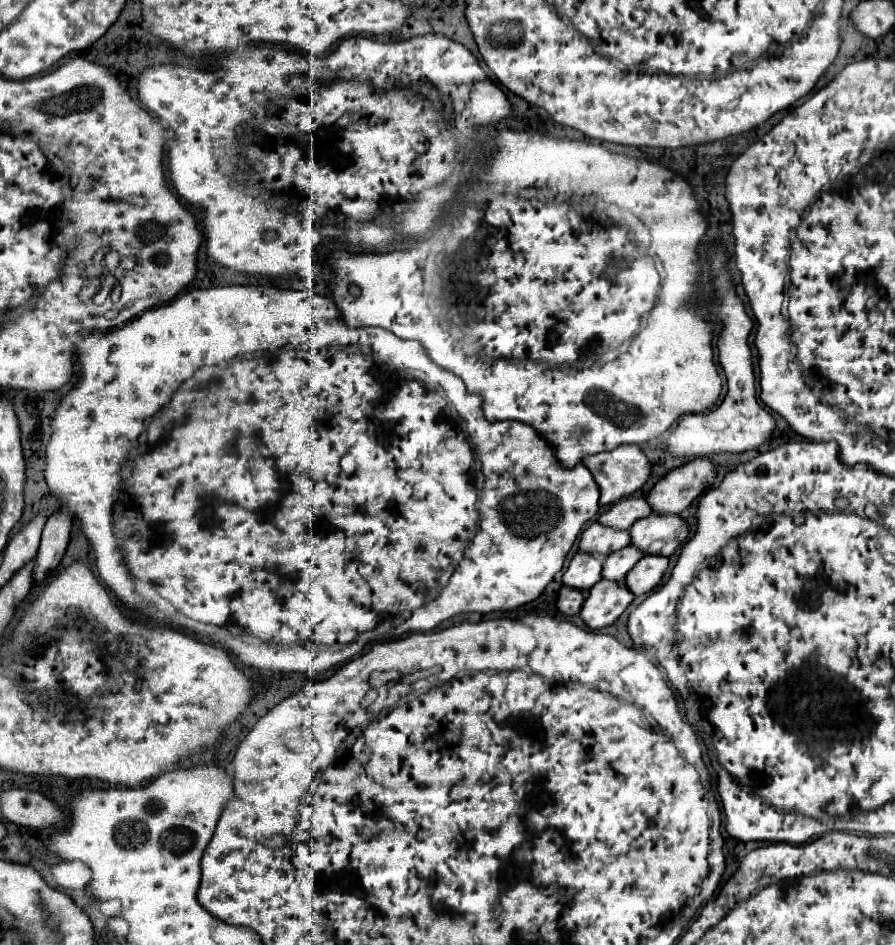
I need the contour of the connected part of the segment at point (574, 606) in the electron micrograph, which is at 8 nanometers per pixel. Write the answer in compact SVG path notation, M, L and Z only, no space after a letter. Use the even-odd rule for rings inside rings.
M563 586L559 590L559 598L557 598L557 608L567 614L567 616L573 616L573 614L579 614L581 612L581 606L585 602L585 596L583 592L579 592L577 588L571 588L571 586Z

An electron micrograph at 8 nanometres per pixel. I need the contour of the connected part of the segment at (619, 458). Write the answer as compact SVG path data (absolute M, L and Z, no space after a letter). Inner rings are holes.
M625 444L625 448L615 448L613 452L601 452L601 456L587 456L583 460L583 464L589 468L589 472L593 474L599 492L601 492L601 506L609 506L615 504L617 500L631 496L633 492L637 492L651 476L651 466L647 456L643 454L643 450L635 444Z

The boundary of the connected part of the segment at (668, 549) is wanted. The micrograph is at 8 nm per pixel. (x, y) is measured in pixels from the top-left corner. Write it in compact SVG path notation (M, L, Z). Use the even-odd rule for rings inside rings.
M649 514L641 520L637 520L631 526L631 544L637 548L643 548L645 554L663 554L663 556L671 556L689 536L689 524L687 520L683 520L679 514Z

